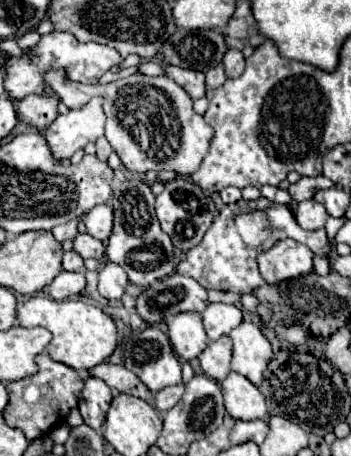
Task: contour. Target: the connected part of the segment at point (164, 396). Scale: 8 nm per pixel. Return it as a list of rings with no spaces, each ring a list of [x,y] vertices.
[[[174,384],[174,386],[168,386],[168,388],[162,388],[154,394],[156,398],[156,408],[160,412],[168,412],[184,394],[184,384]]]

